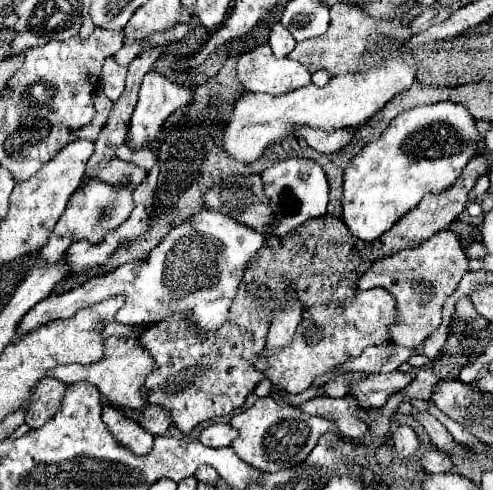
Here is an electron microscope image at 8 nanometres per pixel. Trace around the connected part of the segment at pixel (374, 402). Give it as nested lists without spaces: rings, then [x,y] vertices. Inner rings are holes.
[[[400,371],[382,373],[382,375],[370,375],[356,379],[348,385],[346,395],[358,399],[358,405],[364,409],[378,409],[386,403],[386,399],[394,393],[400,393],[408,383],[412,381],[412,375],[404,375]]]

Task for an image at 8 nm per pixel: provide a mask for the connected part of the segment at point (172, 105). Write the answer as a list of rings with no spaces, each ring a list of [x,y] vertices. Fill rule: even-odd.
[[[148,71],[142,79],[142,85],[140,85],[140,97],[138,97],[138,103],[136,103],[136,109],[132,113],[132,119],[130,119],[130,147],[132,149],[138,149],[142,147],[144,143],[148,141],[154,141],[156,135],[160,133],[164,121],[180,107],[188,105],[192,101],[192,91],[190,89],[184,89],[180,85],[174,85],[172,81],[168,81],[166,77],[162,77],[158,71]]]

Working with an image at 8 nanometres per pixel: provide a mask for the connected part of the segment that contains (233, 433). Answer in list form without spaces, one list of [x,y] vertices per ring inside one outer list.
[[[212,423],[200,433],[200,443],[212,449],[220,447],[230,447],[232,441],[238,437],[238,431],[230,423]]]

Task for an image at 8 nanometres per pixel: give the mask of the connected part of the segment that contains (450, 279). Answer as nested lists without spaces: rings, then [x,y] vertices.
[[[440,231],[426,239],[418,247],[402,249],[390,257],[374,261],[374,265],[360,277],[360,289],[382,287],[396,299],[396,323],[388,329],[390,341],[414,349],[420,345],[438,325],[442,303],[454,293],[462,275],[468,271],[468,261],[458,237],[452,231]]]

